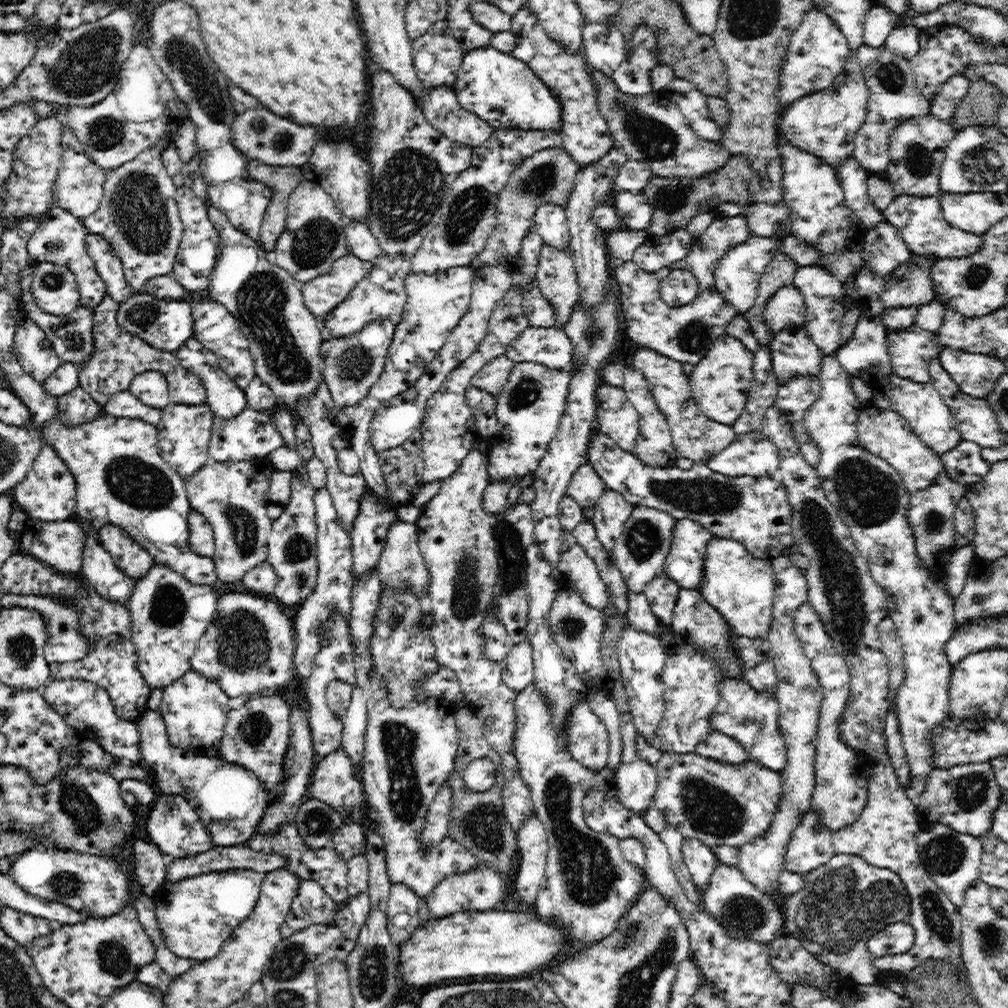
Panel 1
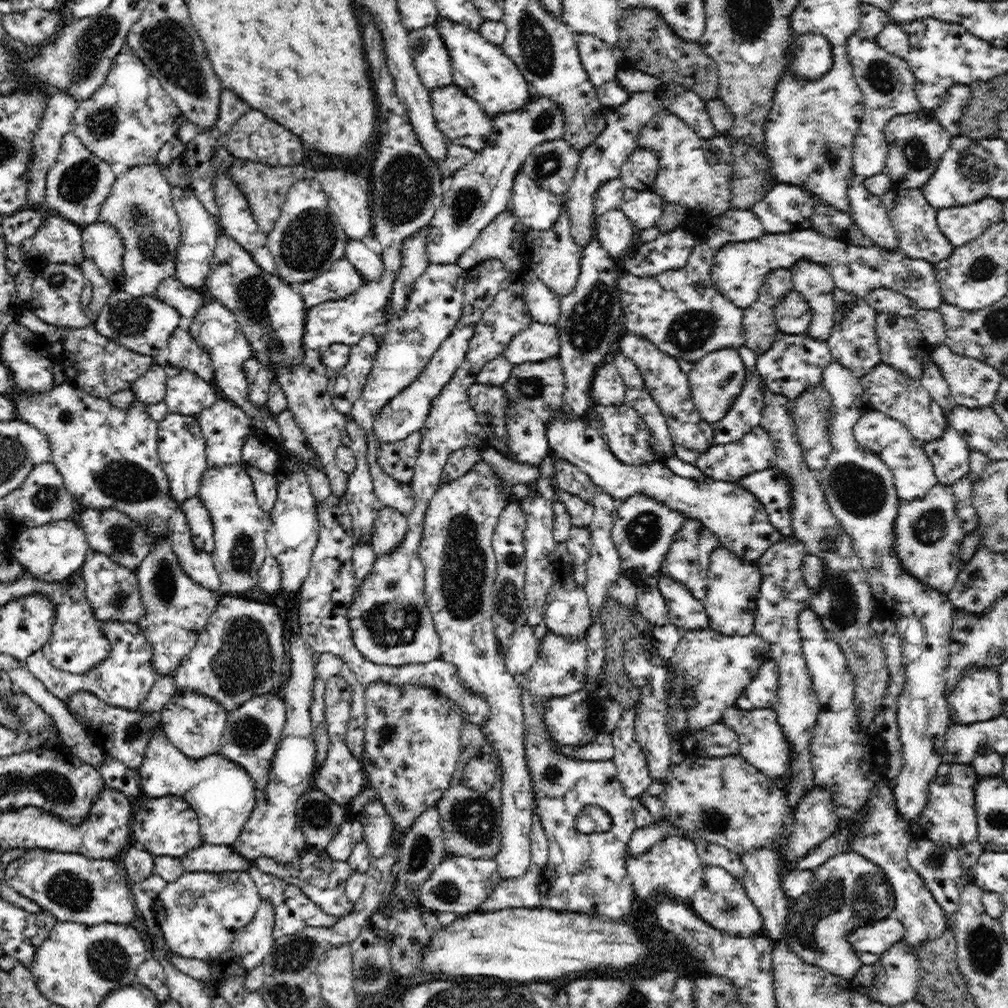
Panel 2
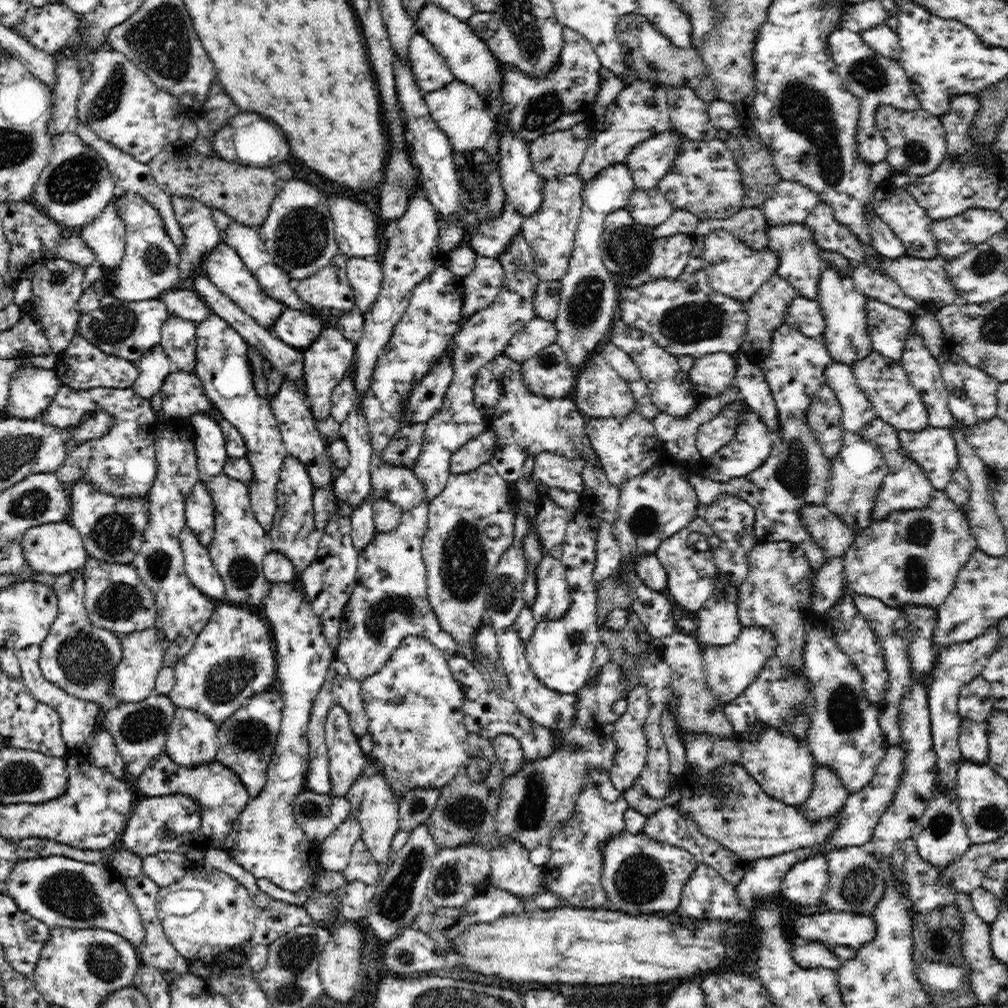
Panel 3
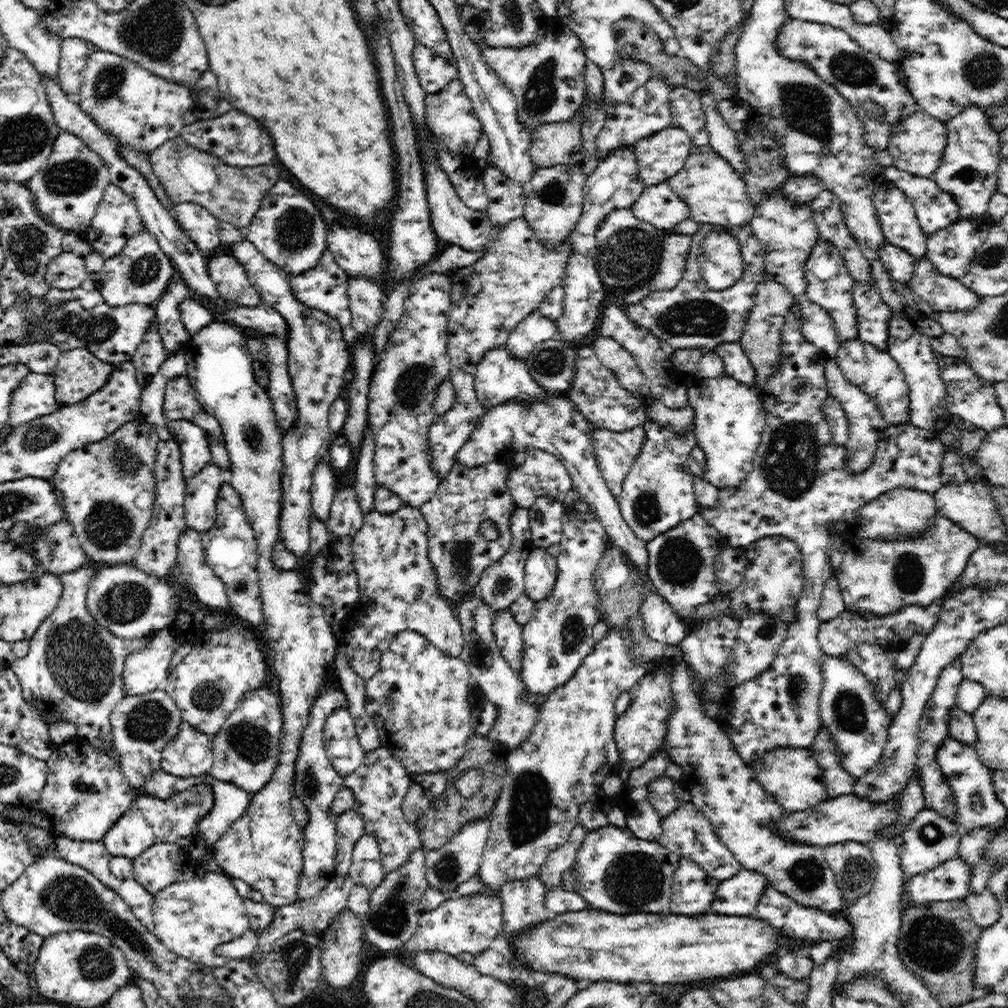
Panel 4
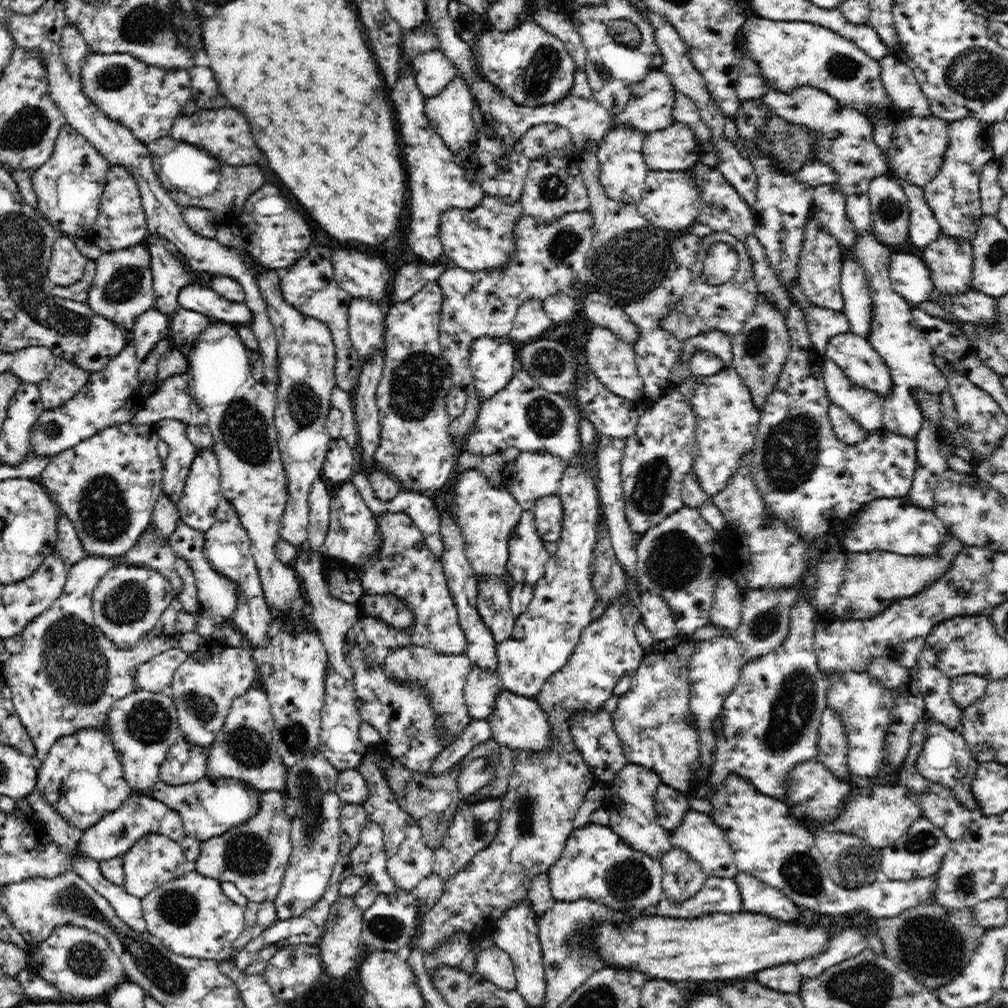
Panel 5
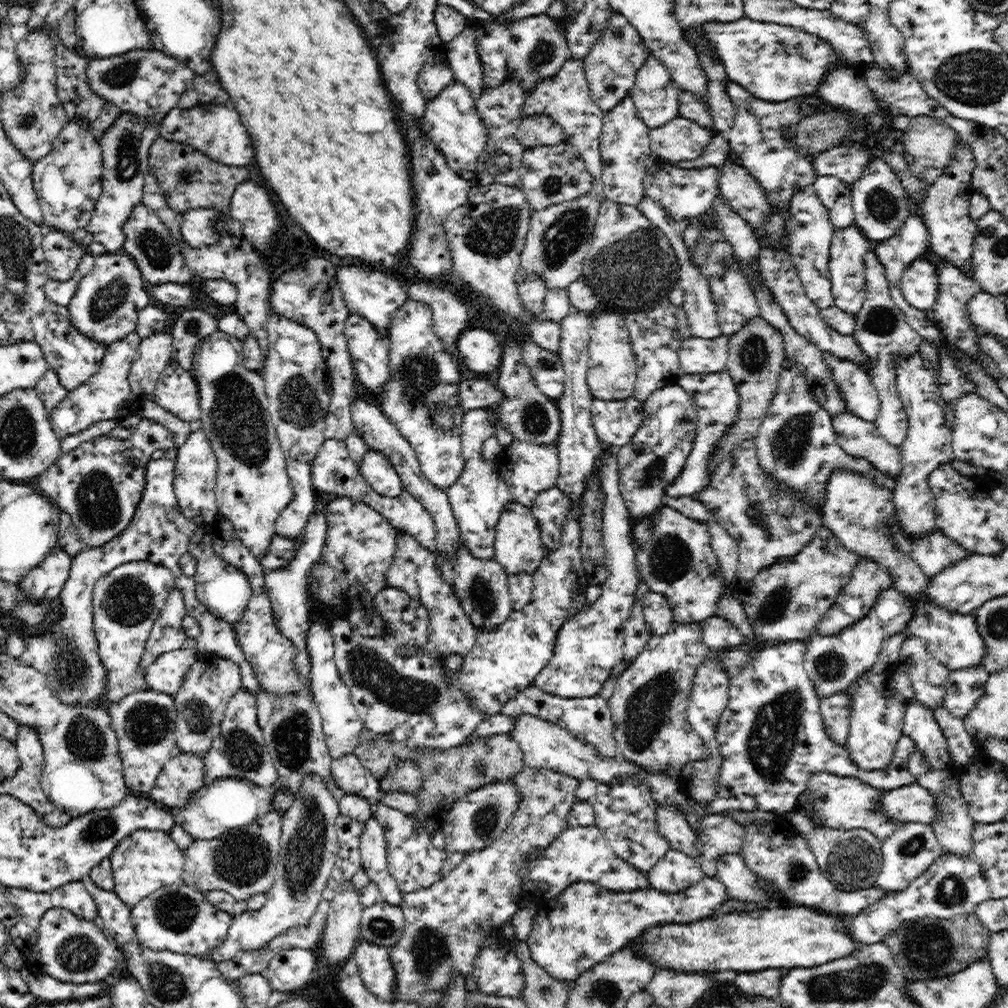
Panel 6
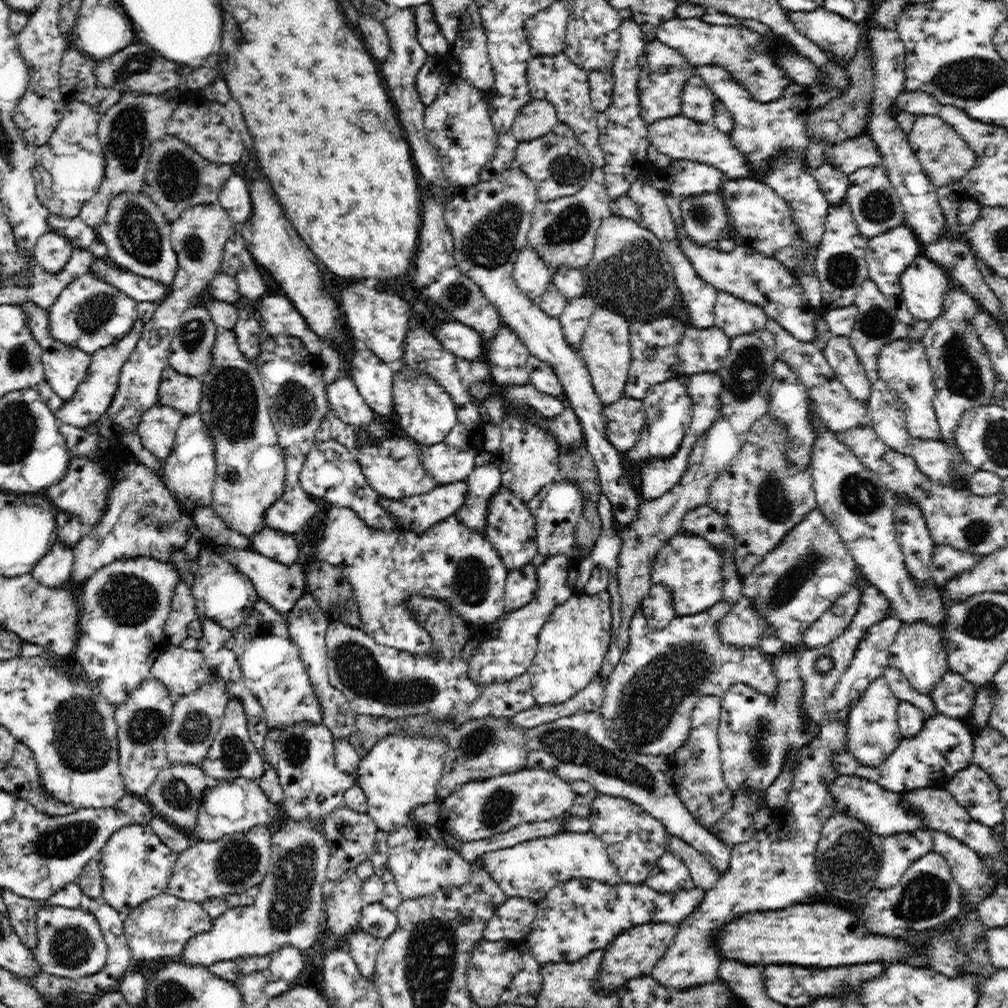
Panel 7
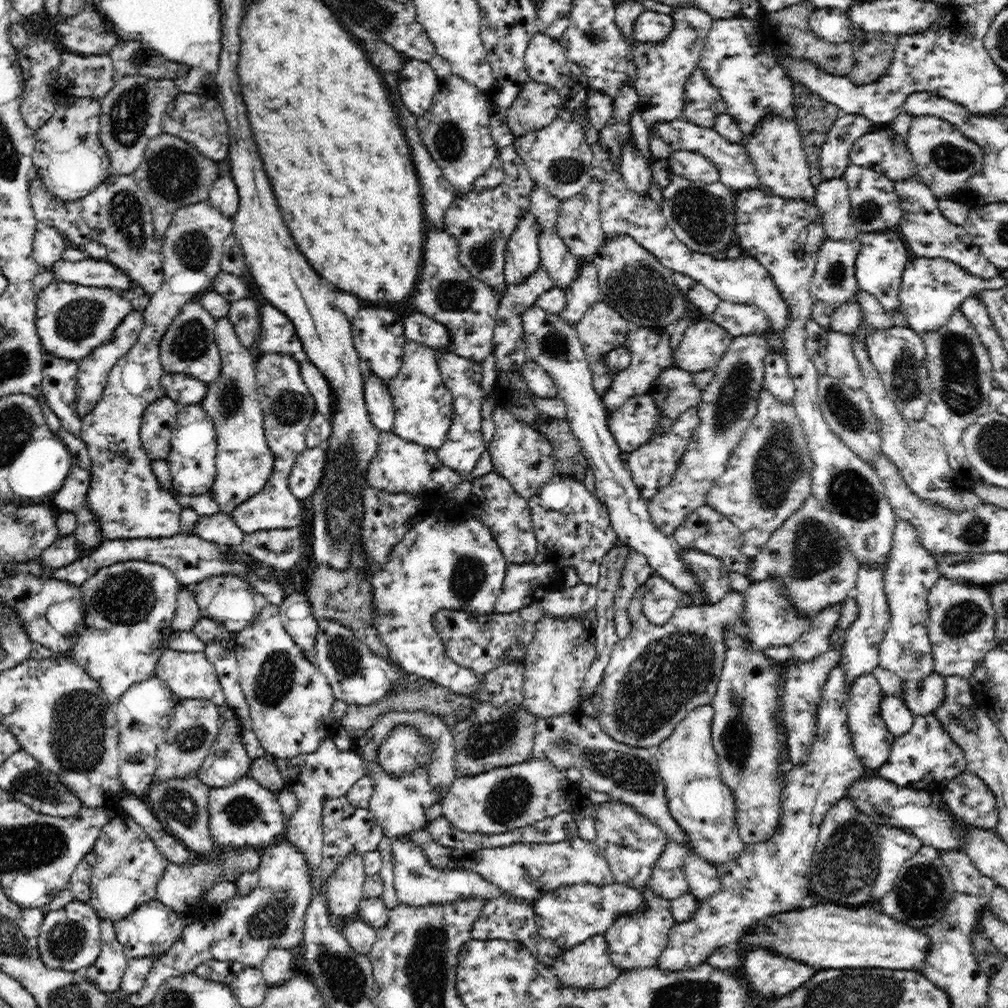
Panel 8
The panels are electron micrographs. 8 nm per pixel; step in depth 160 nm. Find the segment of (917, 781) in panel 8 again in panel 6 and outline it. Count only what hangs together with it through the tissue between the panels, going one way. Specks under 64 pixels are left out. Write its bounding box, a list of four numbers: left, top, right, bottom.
[688,640,916,817]

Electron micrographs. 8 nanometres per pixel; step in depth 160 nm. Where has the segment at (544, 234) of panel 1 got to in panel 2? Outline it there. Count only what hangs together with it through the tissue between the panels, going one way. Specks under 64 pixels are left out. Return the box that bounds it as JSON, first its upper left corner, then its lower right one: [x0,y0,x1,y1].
[509,168,562,230]

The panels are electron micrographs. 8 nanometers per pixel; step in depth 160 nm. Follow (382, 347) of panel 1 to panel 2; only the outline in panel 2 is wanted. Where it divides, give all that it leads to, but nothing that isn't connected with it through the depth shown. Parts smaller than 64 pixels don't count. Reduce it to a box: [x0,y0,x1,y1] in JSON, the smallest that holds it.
[327,334,380,416]

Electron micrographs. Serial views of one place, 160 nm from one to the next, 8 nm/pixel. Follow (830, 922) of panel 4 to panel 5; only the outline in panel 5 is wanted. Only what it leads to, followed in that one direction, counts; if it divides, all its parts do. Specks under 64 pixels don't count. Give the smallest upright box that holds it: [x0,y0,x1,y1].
[733,871,800,920]

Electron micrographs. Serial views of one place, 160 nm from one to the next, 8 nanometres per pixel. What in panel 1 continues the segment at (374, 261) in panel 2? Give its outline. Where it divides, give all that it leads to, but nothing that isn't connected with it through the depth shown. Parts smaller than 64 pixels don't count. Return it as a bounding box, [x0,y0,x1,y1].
[344,220,382,261]

